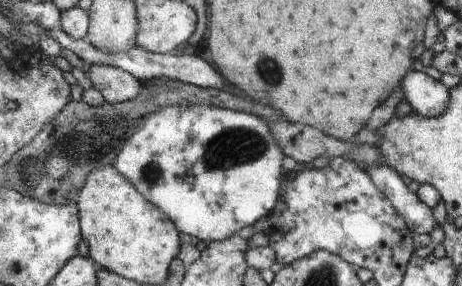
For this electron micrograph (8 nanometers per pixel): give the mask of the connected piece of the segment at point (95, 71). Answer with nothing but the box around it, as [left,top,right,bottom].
[88,65,143,103]

